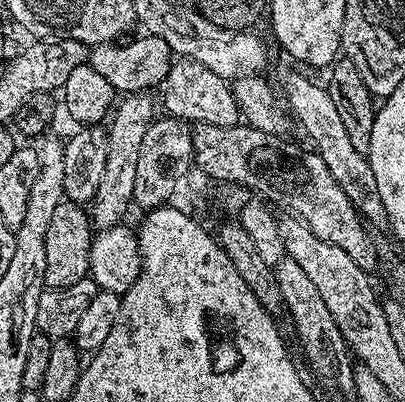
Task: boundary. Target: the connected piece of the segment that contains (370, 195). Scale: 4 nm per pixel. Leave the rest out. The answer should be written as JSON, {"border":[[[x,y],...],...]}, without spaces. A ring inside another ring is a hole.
{"border":[[[293,71],[289,75],[289,103],[293,113],[301,122],[305,135],[310,139],[312,150],[327,164],[327,169],[335,181],[339,181],[339,189],[347,193],[347,201],[357,210],[362,220],[370,228],[388,228],[389,218],[383,205],[383,197],[379,197],[379,185],[375,185],[375,173],[371,173],[371,165],[366,155],[359,153],[355,145],[351,145],[351,137],[347,137],[347,129],[339,112],[335,110],[335,101],[331,101],[328,90],[317,83],[312,83],[305,75]]]}

